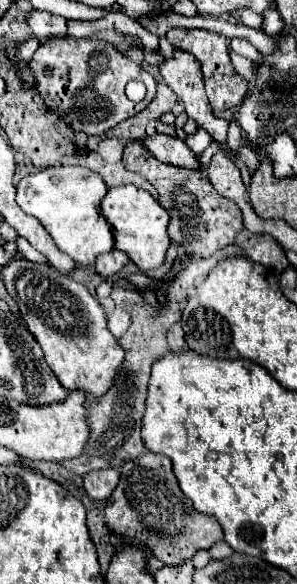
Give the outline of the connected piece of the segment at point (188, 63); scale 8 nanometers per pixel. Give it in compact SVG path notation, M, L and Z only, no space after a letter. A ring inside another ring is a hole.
M175 50L169 60L163 60L159 64L159 72L161 72L163 80L167 82L167 86L183 102L187 116L193 118L199 124L199 128L205 128L215 142L225 142L229 122L223 120L223 118L215 118L213 112L211 112L211 108L209 108L209 100L207 100L207 94L205 94L205 80L203 80L203 72L201 72L201 62L193 54L187 54L183 50Z

